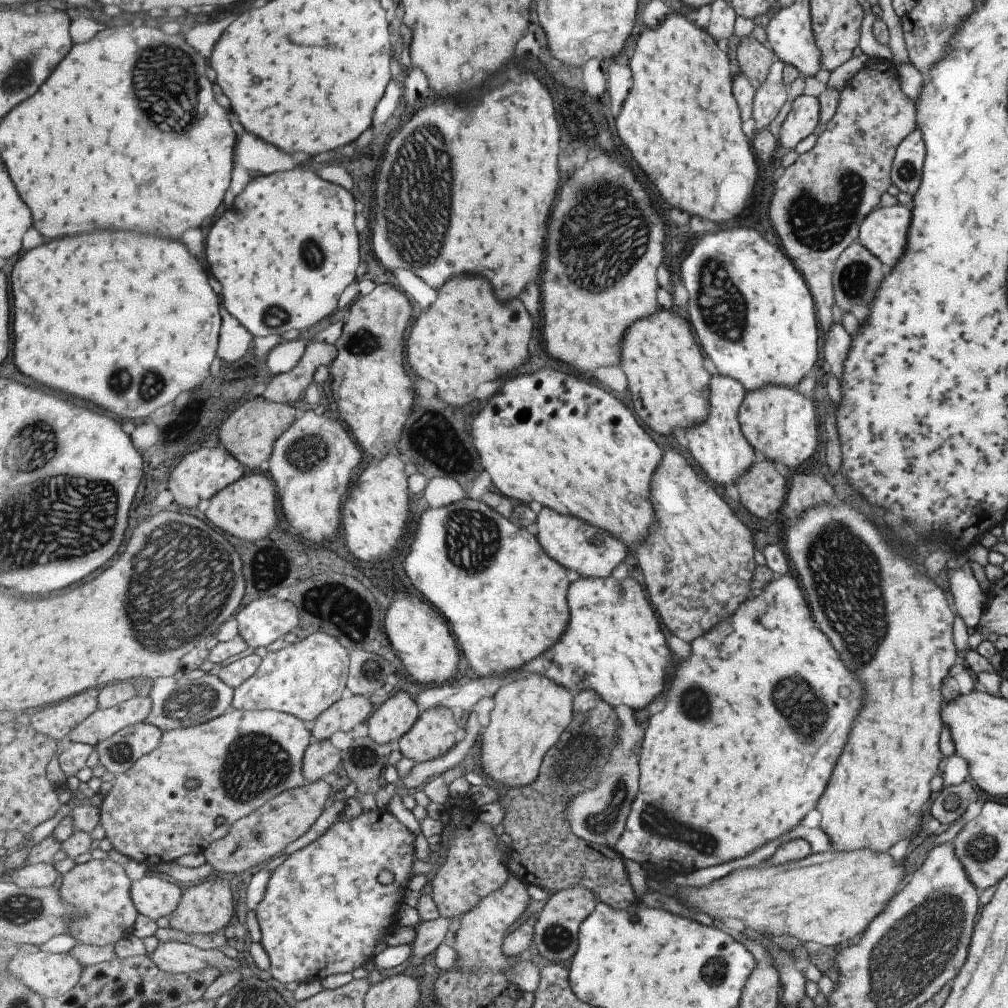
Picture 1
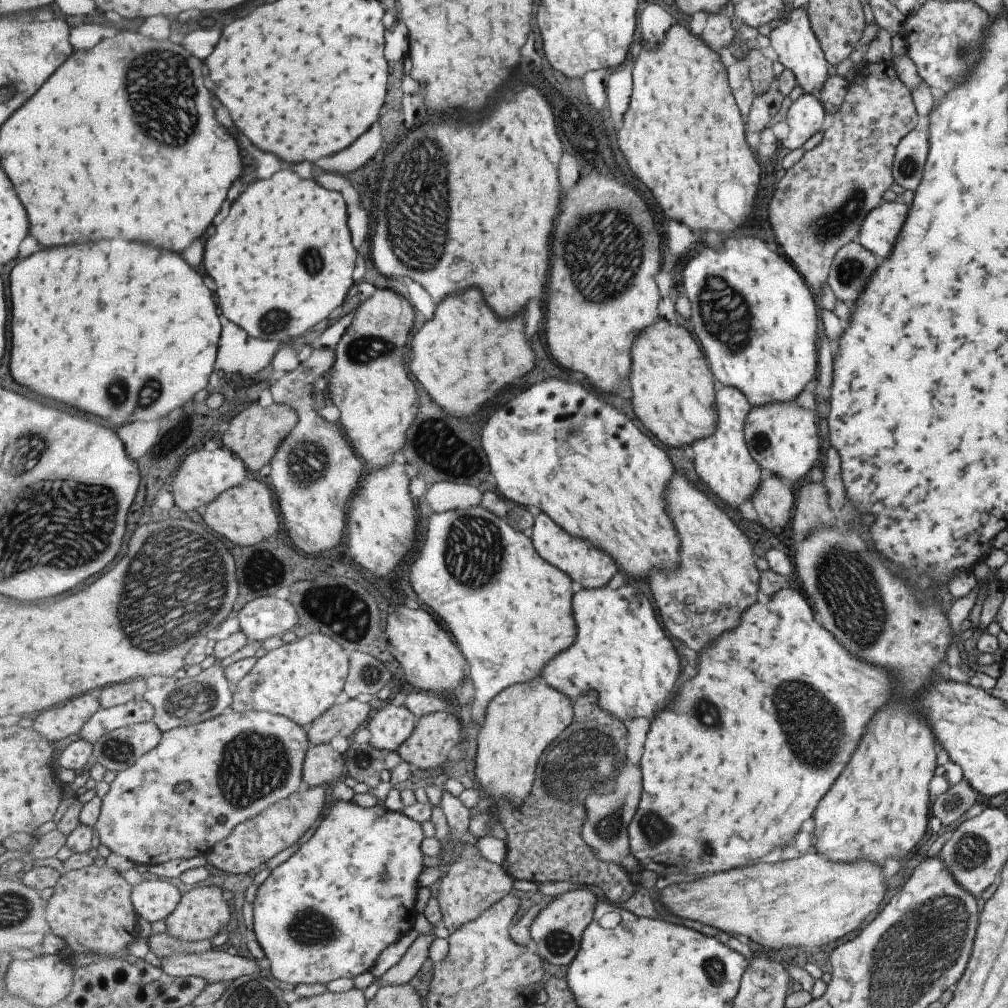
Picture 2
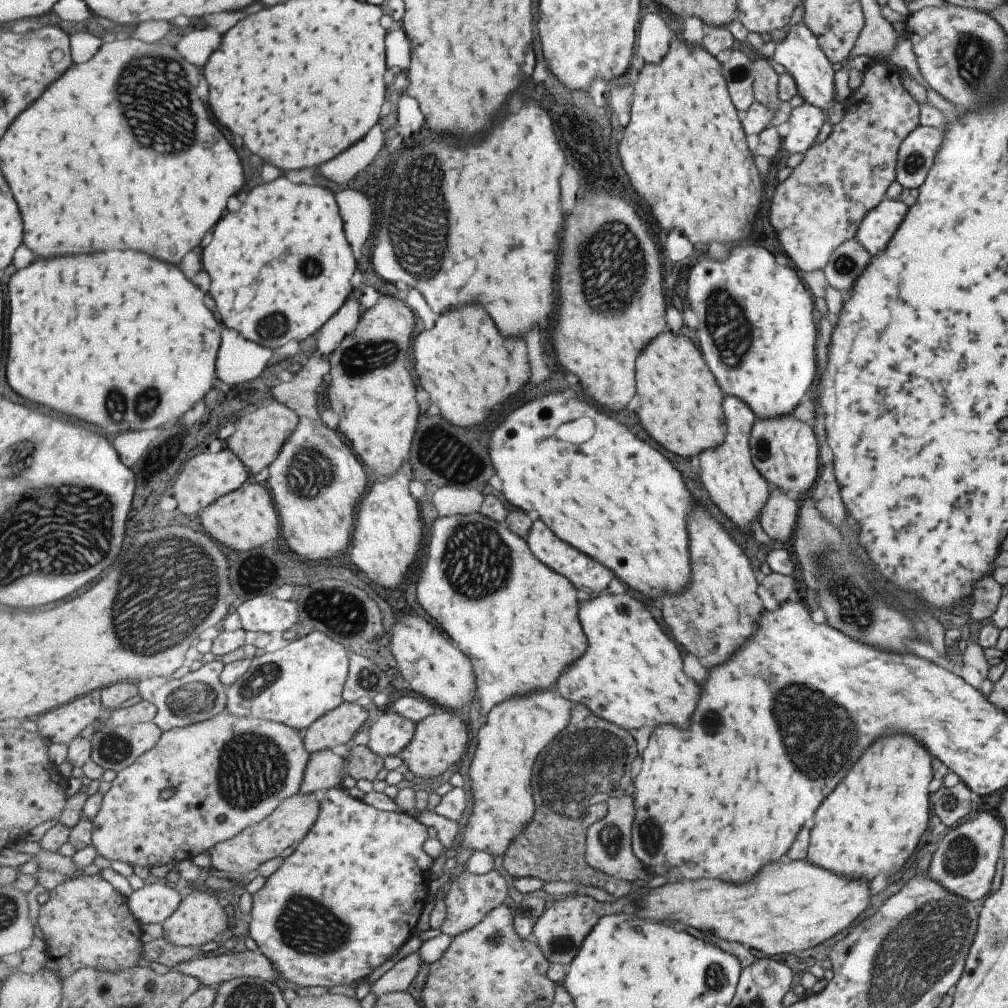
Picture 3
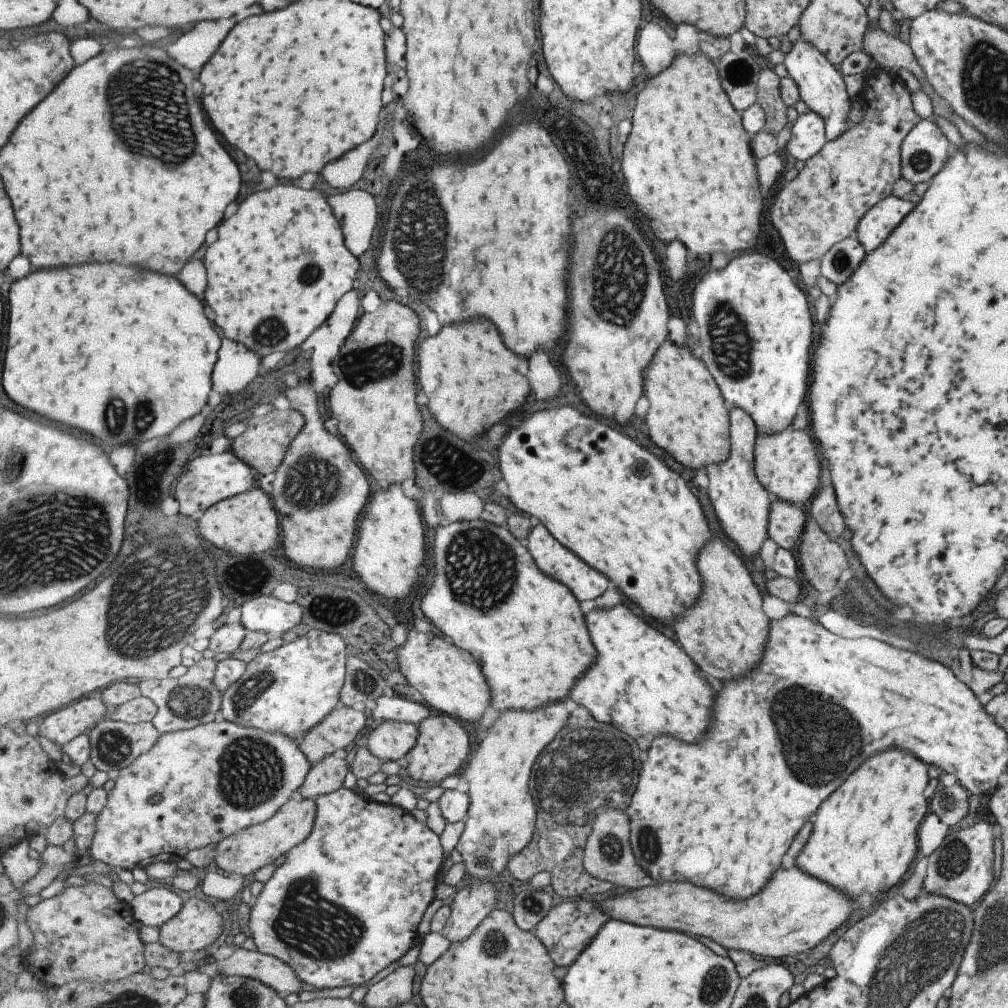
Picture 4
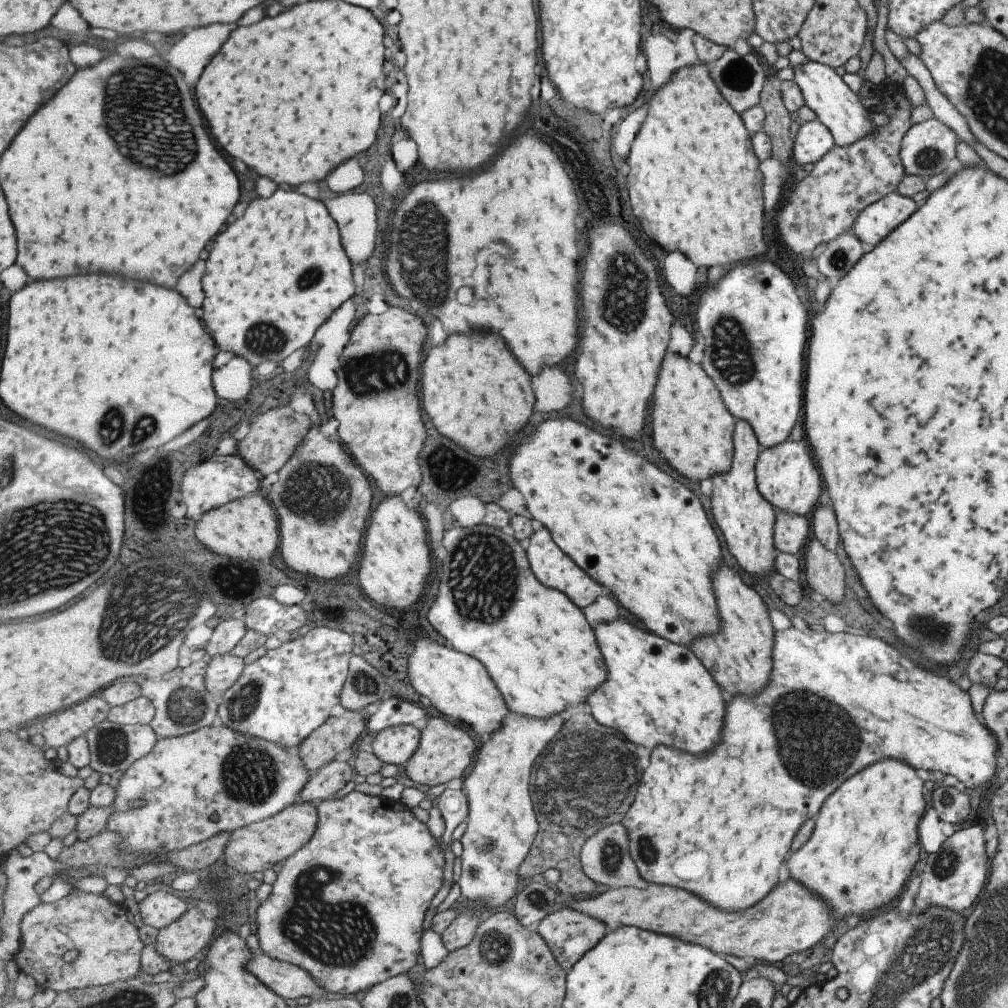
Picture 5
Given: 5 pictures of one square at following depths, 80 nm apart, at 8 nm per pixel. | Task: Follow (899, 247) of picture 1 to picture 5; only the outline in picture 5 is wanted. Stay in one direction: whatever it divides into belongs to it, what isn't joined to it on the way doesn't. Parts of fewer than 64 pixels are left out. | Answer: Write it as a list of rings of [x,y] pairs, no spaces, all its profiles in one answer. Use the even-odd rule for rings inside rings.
[[[896,191],[866,206],[855,218],[854,235],[865,244],[875,246],[889,232],[915,212],[915,202]]]

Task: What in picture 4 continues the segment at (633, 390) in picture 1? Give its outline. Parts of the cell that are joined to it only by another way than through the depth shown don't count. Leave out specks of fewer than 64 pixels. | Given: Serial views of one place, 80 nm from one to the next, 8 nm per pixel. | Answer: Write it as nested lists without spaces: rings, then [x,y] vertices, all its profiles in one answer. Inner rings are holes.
[[[667,340],[657,352],[655,362],[647,370],[647,398],[650,402],[648,412],[642,420],[642,426],[649,432],[653,443],[670,454],[676,462],[692,471],[705,468],[707,465],[718,465],[731,456],[732,438],[730,437],[730,407],[722,390],[719,390],[715,378],[707,370],[707,366],[693,356],[689,348],[679,348],[676,342]]]

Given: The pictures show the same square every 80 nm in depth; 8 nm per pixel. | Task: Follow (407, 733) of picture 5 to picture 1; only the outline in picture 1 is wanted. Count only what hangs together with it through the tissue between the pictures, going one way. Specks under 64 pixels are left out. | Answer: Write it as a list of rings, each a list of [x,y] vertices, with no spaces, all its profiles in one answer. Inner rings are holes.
[[[401,690],[395,696],[392,696],[384,702],[367,721],[368,736],[379,744],[389,744],[389,742],[397,745],[399,738],[403,734],[407,734],[413,725],[416,724],[417,719],[421,716],[419,712],[419,704],[415,702],[415,698],[411,698],[408,693]]]

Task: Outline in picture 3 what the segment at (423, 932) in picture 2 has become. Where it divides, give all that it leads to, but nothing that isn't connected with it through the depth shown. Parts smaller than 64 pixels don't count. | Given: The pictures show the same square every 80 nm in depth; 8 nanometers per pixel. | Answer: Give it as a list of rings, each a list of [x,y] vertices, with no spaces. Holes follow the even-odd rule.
[[[418,949],[412,952],[408,957],[399,960],[390,970],[387,970],[372,985],[372,993],[379,998],[389,992],[407,992],[411,988],[411,984],[415,982],[424,962],[419,951]]]

